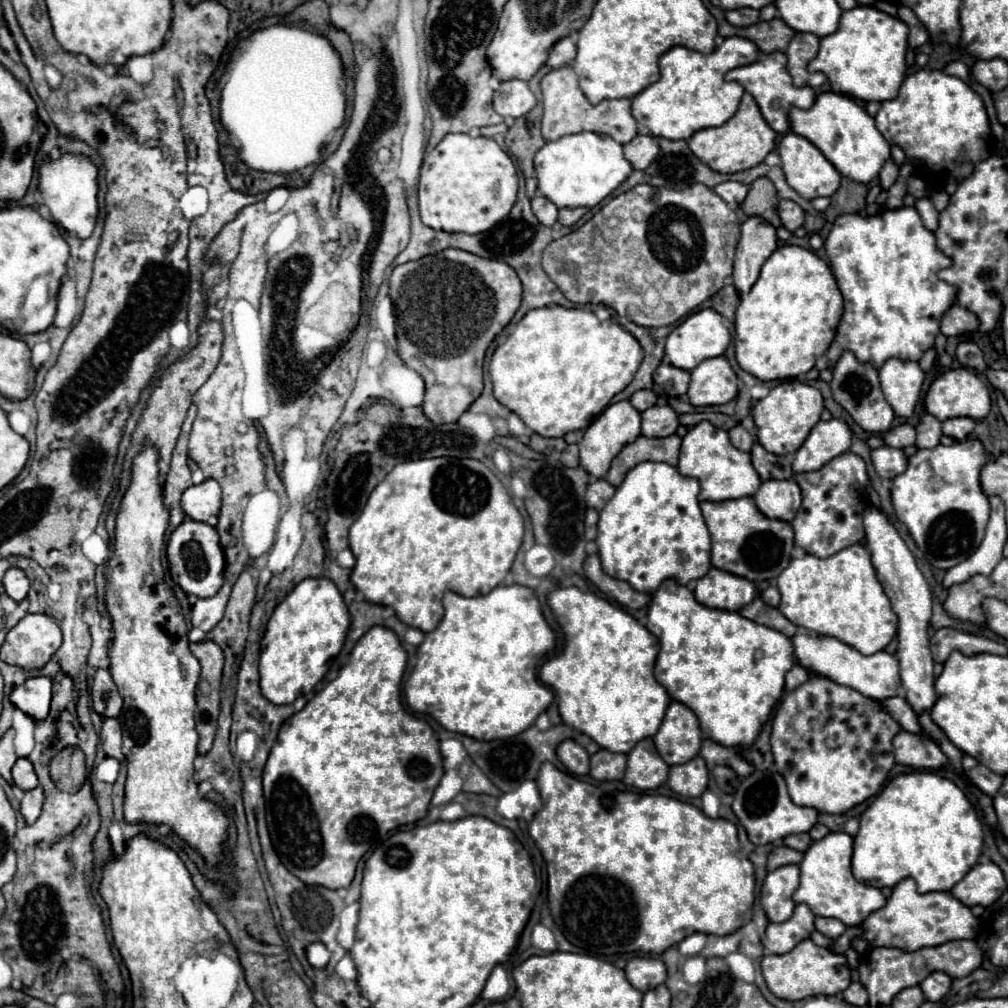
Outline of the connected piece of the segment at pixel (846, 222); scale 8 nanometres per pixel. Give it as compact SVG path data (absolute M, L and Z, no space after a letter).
M901 207L873 217L841 215L825 239L825 251L845 299L841 325L825 353L829 369L843 351L851 351L875 369L889 357L919 361L933 347L945 309L957 301L957 287L937 277L951 259L939 251L935 235L923 227L919 213Z

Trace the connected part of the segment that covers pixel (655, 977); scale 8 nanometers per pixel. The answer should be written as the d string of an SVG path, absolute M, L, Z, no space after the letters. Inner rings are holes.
M633 957L627 961L625 975L629 983L639 991L649 991L667 979L665 963L657 957Z

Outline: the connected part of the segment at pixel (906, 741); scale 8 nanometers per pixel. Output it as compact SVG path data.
M901 731L893 739L893 747L895 761L901 765L909 765L915 769L939 769L947 763L947 757L939 749L939 745L923 733Z

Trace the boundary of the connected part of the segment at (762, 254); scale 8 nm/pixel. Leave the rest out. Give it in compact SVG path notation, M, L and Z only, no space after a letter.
M749 217L741 225L741 239L735 253L733 285L741 295L747 295L759 277L761 265L777 249L775 227L761 217Z

